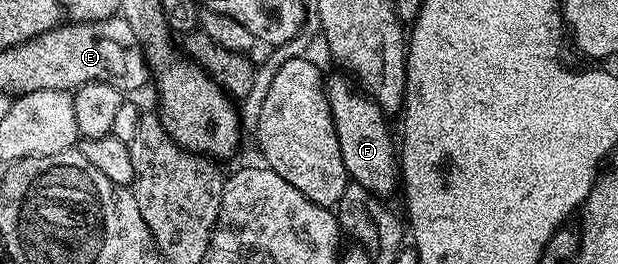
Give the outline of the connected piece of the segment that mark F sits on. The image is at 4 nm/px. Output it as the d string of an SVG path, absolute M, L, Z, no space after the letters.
M334 90L329 101L345 174L356 186L367 189L372 195L386 197L399 187L399 155L395 150L395 139L385 128L386 116L381 108L372 99L354 91Z

